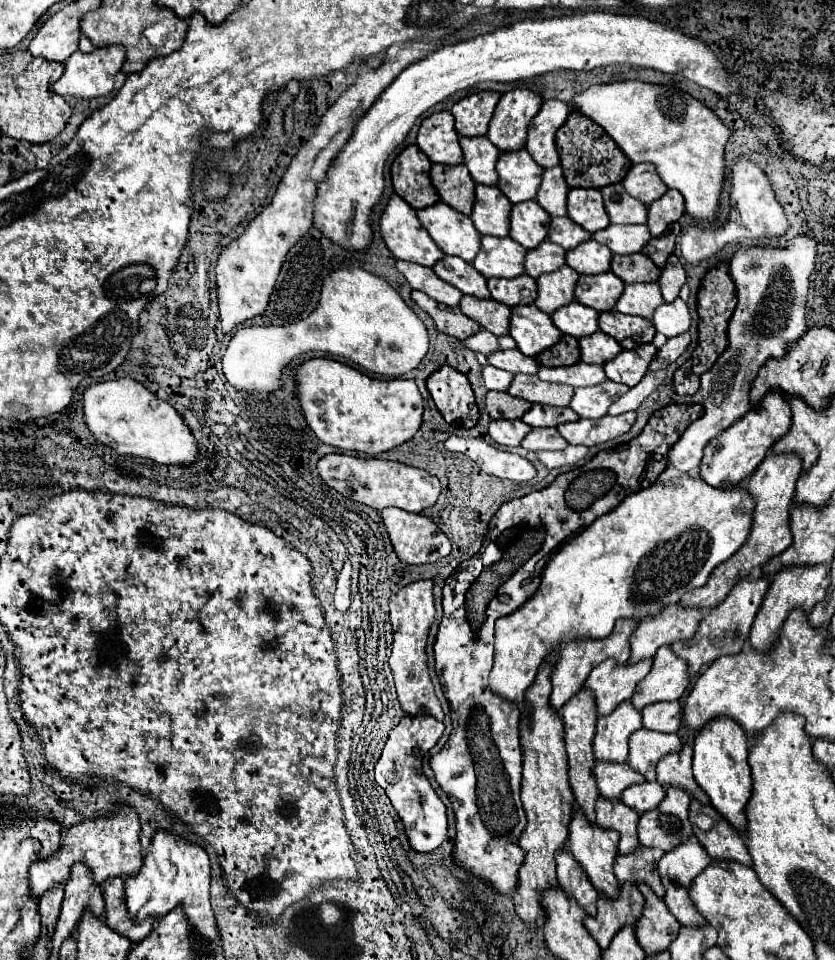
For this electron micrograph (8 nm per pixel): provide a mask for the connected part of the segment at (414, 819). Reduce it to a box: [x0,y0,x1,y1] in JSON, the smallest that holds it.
[376,716,446,852]

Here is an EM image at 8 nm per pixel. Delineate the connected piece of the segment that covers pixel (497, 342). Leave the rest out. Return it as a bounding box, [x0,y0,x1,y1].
[464,330,516,356]

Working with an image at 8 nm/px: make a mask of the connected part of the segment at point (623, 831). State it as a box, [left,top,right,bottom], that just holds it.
[596,796,640,854]

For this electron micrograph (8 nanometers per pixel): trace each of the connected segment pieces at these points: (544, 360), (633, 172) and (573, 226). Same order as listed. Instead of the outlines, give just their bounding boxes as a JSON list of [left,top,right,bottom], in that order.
[[536,336,580,368],[622,164,668,206],[548,216,592,250]]

